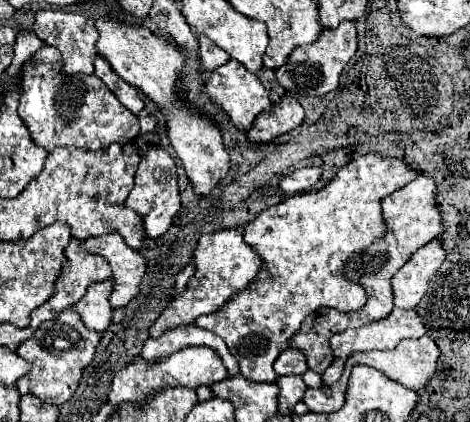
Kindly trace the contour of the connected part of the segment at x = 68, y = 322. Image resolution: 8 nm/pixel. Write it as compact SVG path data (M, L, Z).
M74 309L62 311L56 319L38 327L36 333L18 347L16 353L22 359L28 359L32 363L30 373L26 373L24 377L20 377L16 381L18 391L22 395L32 393L32 395L36 395L38 399L42 399L44 403L50 403L50 405L66 403L74 395L84 367L92 361L100 337L102 335L98 331L90 331L90 329L84 327L80 315Z

